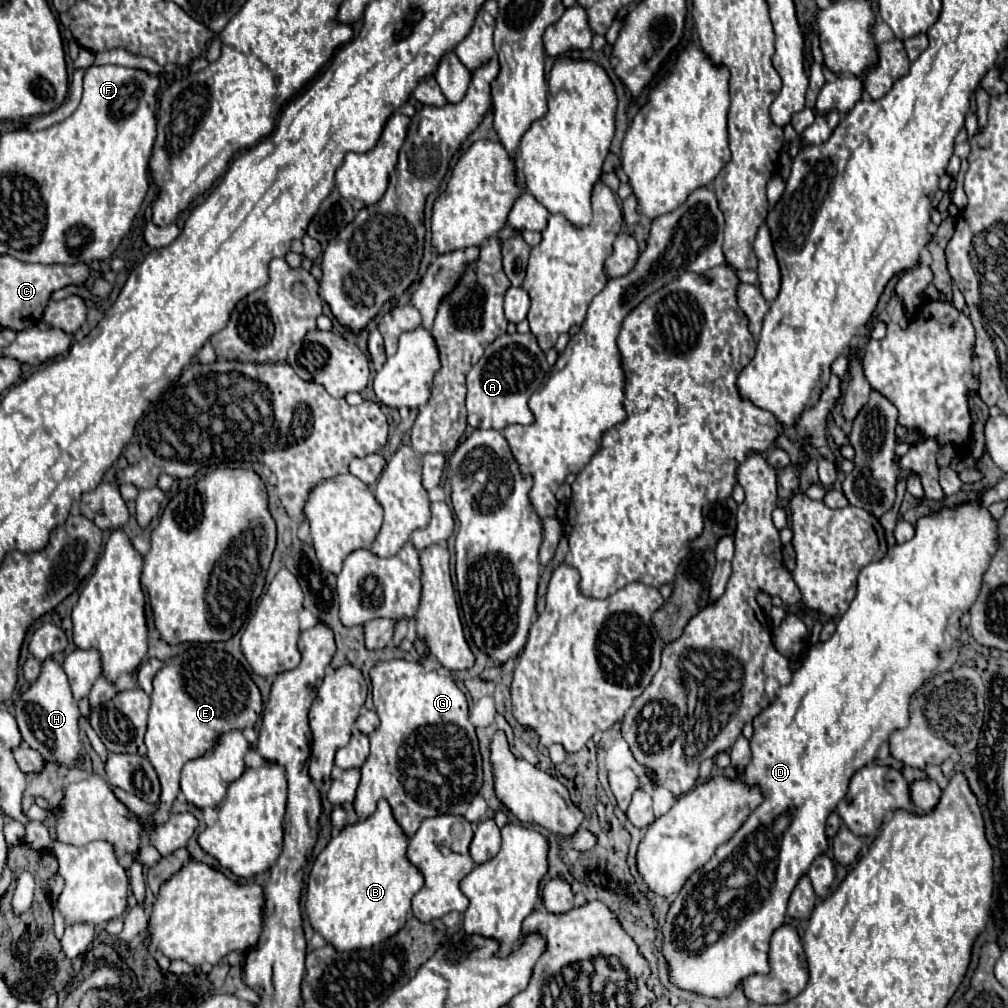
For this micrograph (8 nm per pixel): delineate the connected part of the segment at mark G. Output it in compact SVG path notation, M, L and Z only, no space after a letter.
M391 660L381 662L371 670L371 692L375 712L381 720L379 728L369 736L371 754L361 766L361 782L355 796L355 810L359 820L373 814L379 798L387 798L395 820L413 836L419 824L429 816L465 814L471 800L483 784L481 754L475 728L467 720L467 700L451 676L441 676L437 670L427 670L421 662Z

